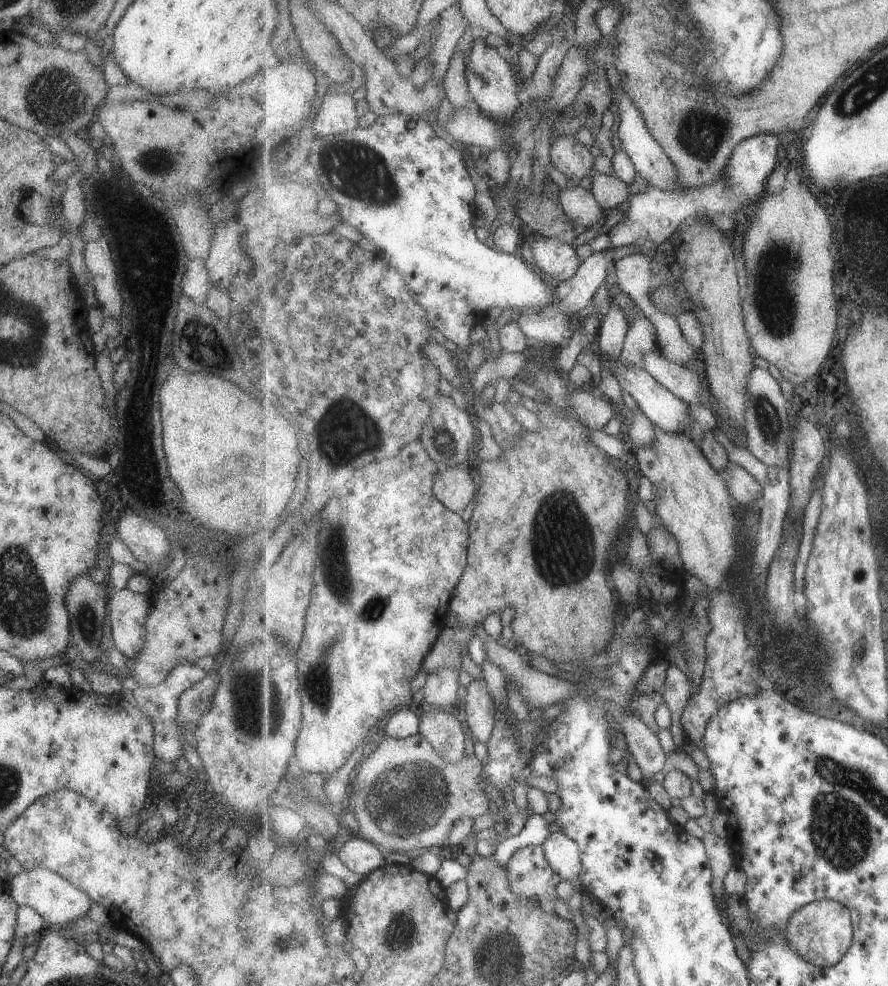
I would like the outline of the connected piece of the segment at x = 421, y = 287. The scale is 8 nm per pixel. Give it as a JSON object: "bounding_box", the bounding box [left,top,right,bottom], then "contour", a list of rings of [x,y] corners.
{"bounding_box":[309,113,556,351],"contour":[[[397,113],[378,117],[372,127],[359,127],[343,136],[313,135],[309,139],[309,174],[317,168],[331,198],[341,208],[343,220],[362,232],[375,244],[375,252],[404,276],[409,294],[428,310],[432,326],[457,345],[458,351],[471,344],[471,330],[481,325],[489,308],[519,307],[542,310],[553,302],[556,284],[539,278],[522,258],[494,248],[477,238],[473,226],[475,184],[467,172],[465,160],[451,143],[442,139],[427,120],[419,115]]]}

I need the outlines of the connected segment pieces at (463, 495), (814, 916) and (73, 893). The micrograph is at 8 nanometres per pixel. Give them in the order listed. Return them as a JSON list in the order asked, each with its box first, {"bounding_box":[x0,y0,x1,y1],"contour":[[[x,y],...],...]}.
[{"bounding_box":[434,466,477,513],"contour":[[[466,466],[440,467],[434,481],[436,497],[451,510],[461,513],[477,496],[477,486]]]},{"bounding_box":[784,899,854,969],"contour":[[[821,899],[806,904],[792,914],[786,924],[784,936],[805,960],[823,969],[832,967],[851,951],[854,941],[852,910],[833,899]]]},{"bounding_box":[7,867,93,929],"contour":[[[43,867],[31,870],[21,869],[7,880],[7,887],[10,896],[18,905],[28,906],[35,910],[44,920],[46,928],[51,929],[63,928],[63,924],[83,917],[93,903],[81,889]]]}]

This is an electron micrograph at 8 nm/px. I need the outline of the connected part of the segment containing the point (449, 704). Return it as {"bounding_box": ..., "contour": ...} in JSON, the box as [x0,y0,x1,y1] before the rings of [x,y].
{"bounding_box":[420,667,463,710],"contour":[[[441,667],[427,676],[423,687],[424,701],[420,708],[454,710],[459,698],[459,676],[463,669],[461,667]]]}

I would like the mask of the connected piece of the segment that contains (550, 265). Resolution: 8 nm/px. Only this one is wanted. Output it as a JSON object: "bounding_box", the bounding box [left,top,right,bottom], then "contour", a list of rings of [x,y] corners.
{"bounding_box":[530,236,583,284],"contour":[[[545,236],[530,238],[536,265],[551,275],[556,284],[577,274],[583,260],[577,256],[575,247]]]}

